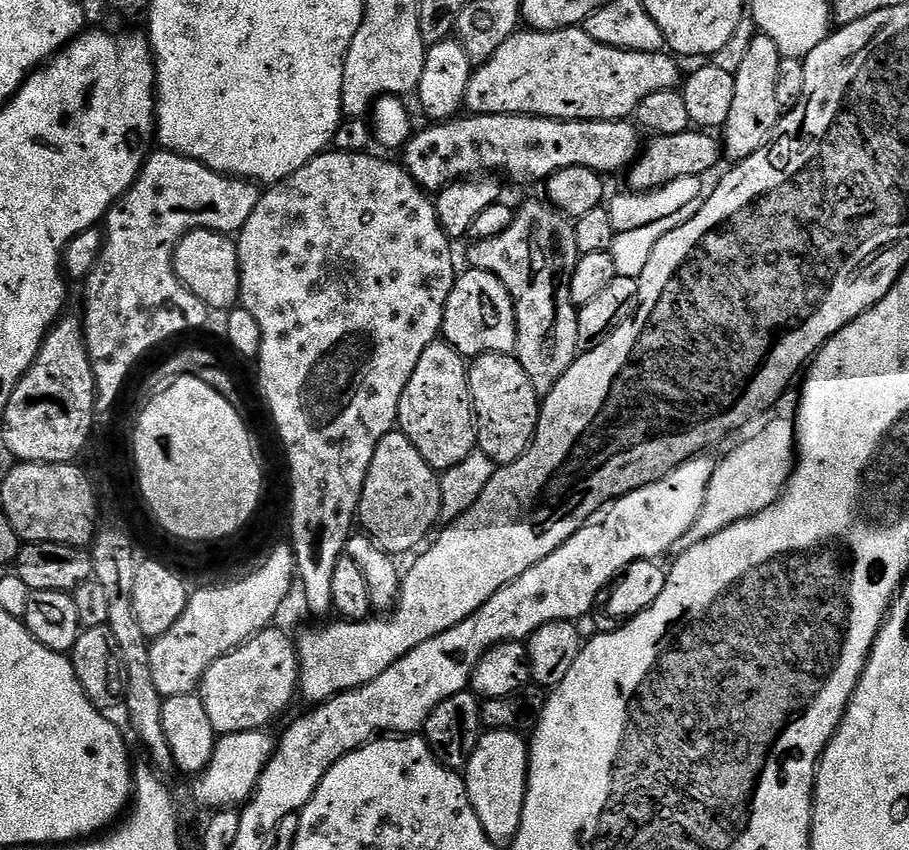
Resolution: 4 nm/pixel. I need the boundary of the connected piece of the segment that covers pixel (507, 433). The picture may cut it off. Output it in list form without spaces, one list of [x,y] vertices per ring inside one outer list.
[[[487,352],[475,357],[468,370],[468,385],[472,391],[472,411],[476,414],[476,443],[478,450],[496,466],[514,463],[522,458],[532,444],[540,421],[542,398],[534,390],[526,370],[516,361],[515,355],[506,352]]]

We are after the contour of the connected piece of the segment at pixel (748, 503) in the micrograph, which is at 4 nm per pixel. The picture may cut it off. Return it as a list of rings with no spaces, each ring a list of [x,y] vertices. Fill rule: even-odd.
[[[791,419],[772,420],[765,428],[758,429],[749,440],[730,449],[724,457],[716,460],[716,469],[710,484],[706,486],[702,508],[690,530],[686,530],[686,534],[674,542],[672,552],[679,554],[690,550],[690,546],[718,534],[726,526],[755,516],[776,503],[792,476],[795,463],[796,425]]]

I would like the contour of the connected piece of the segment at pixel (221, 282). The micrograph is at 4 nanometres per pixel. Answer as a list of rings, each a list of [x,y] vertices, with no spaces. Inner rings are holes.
[[[197,228],[180,239],[174,254],[174,270],[181,285],[208,305],[209,309],[237,307],[240,298],[240,255],[236,249],[237,241],[220,230]]]

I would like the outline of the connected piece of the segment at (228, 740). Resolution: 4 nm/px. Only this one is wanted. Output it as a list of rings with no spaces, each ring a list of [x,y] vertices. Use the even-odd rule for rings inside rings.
[[[257,730],[220,736],[210,762],[193,779],[196,780],[192,784],[193,798],[207,810],[243,805],[256,791],[258,778],[270,762],[272,753],[276,751],[277,741],[270,733],[268,730]]]

